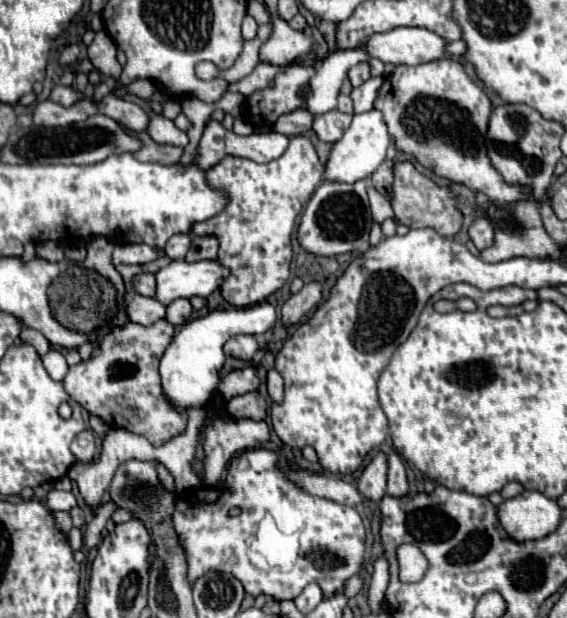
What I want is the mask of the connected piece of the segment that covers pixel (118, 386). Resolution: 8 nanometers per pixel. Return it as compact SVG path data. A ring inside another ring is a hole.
M161 319L149 327L137 325L137 323L127 323L125 327L117 327L113 329L93 351L89 361L81 361L79 365L69 367L69 373L63 379L63 387L69 393L69 397L77 399L77 403L87 409L91 415L101 417L105 423L109 423L111 427L123 427L131 433L143 435L147 437L155 447L167 443L171 437L179 435L181 431L185 431L185 423L187 423L187 413L179 413L163 395L161 389L161 379L159 379L159 359L165 351L165 347L171 343L175 333L175 327Z

